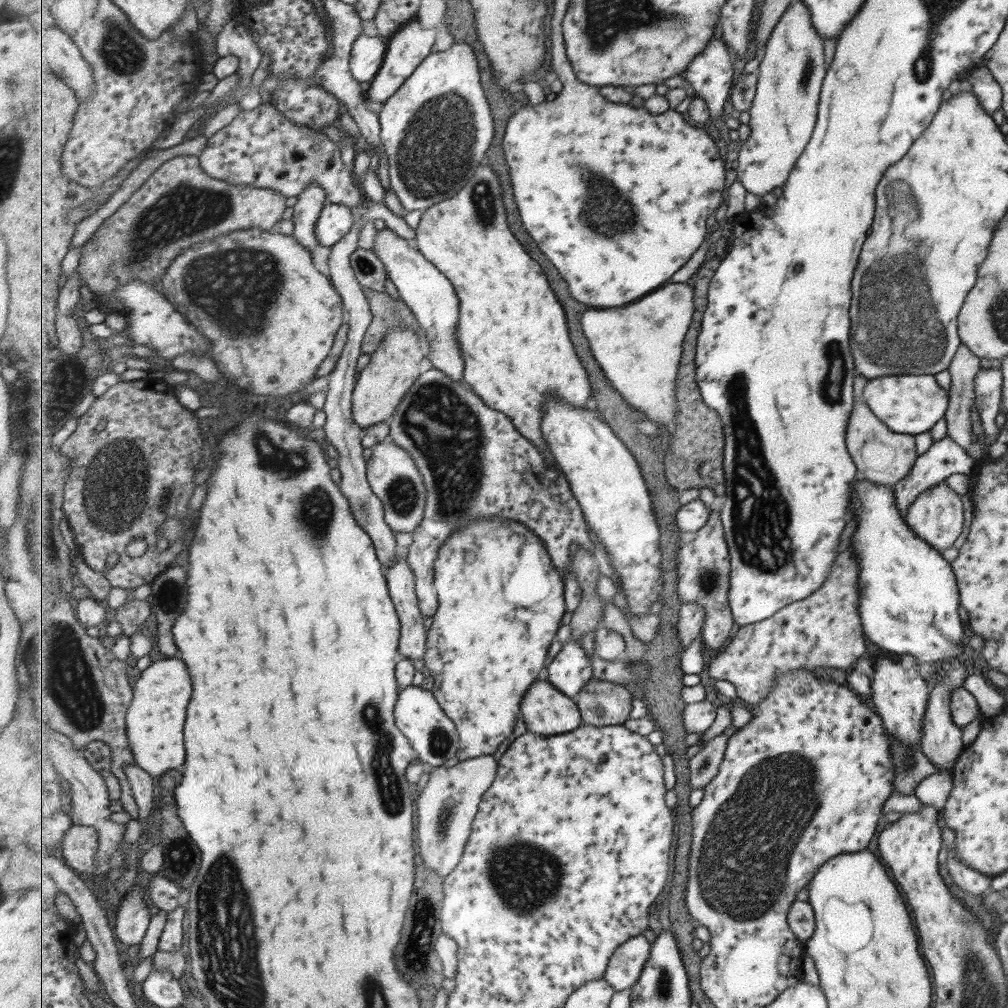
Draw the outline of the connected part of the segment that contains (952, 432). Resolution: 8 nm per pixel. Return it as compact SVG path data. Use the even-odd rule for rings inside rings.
M959 344L957 350L953 353L953 358L949 367L946 369L951 378L949 383L949 398L947 410L944 412L944 419L946 424L946 434L960 446L967 455L973 458L979 458L985 448L979 442L971 441L971 404L974 404L974 378L980 370L979 358L975 354L969 352L969 348L965 344Z

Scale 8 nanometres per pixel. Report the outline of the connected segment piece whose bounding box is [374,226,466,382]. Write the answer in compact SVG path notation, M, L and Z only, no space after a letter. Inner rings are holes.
M383 226L383 230L379 231L375 237L376 255L385 264L389 277L395 284L399 296L414 312L421 330L425 330L426 336L424 342L426 345L427 355L434 369L441 370L445 376L464 382L465 359L461 353L461 345L457 339L457 328L459 328L459 312L460 299L457 292L454 290L453 283L439 268L430 262L418 249L414 243L407 239L400 238L389 226Z

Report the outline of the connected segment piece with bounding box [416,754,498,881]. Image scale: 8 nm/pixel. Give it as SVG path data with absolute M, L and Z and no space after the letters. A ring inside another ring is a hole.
M493 754L487 756L471 757L469 760L461 761L459 765L445 768L445 766L434 767L430 769L430 779L425 785L419 798L416 800L417 817L417 839L419 839L419 850L421 856L425 858L425 864L431 868L431 874L441 876L441 881L449 876L462 859L465 852L471 832L473 830L473 822L477 816L479 804L481 804L483 795L489 787L493 785L498 774L498 761L493 758Z

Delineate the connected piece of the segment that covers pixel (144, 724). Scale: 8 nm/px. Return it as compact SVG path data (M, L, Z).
M172 657L155 661L134 680L134 698L127 715L128 736L137 764L154 778L158 784L159 777L169 770L182 770L186 762L186 742L183 742L187 706L193 696L193 680L183 659Z

